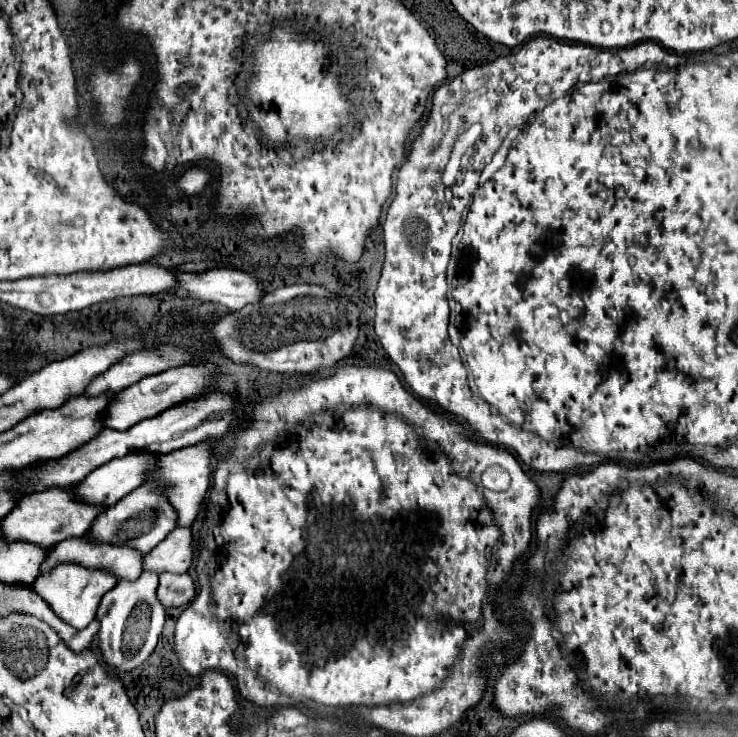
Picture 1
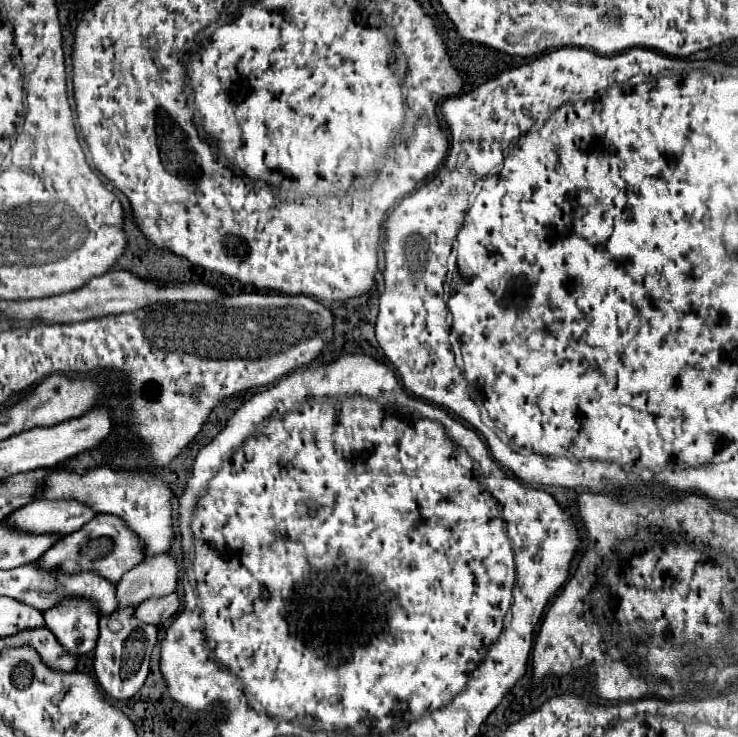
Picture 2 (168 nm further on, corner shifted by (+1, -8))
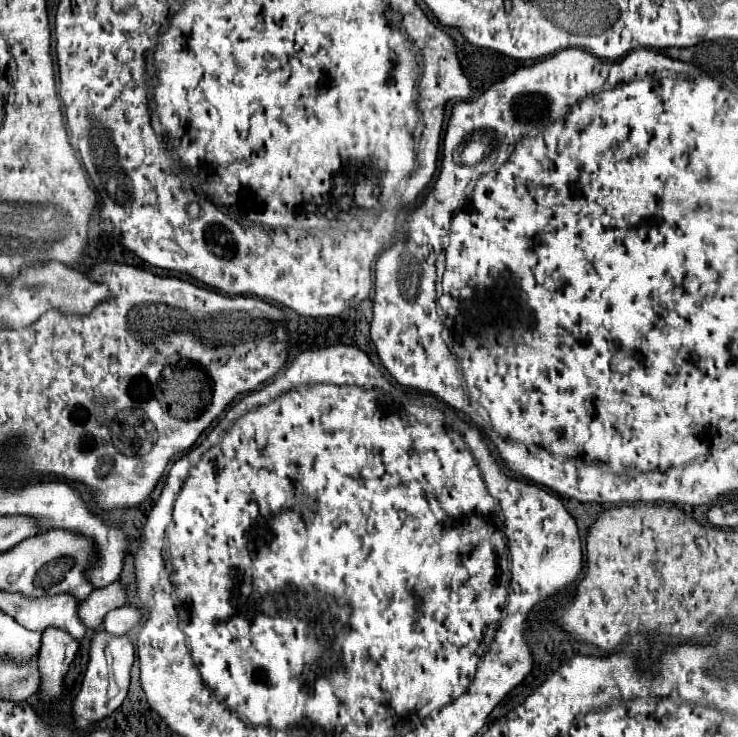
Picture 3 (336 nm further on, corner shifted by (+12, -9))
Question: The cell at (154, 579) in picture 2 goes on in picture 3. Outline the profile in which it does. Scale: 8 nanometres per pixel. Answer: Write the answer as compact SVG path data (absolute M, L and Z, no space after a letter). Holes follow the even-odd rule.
M114 582L106 588L92 590L92 594L80 602L78 618L80 618L80 622L84 622L86 628L98 630L104 620L104 614L122 604L126 604L126 592L120 582Z

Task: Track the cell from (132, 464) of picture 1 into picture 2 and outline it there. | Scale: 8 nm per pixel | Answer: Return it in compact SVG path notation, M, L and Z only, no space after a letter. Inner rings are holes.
M37 499L31 505L25 505L23 509L17 509L7 521L15 523L17 529L27 529L31 533L63 533L69 535L77 529L81 529L83 523L89 523L97 513L87 507L81 501L71 501L71 499Z

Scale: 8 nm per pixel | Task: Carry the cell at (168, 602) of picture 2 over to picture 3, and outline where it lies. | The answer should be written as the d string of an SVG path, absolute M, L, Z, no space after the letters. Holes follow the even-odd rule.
M120 606L120 608L110 610L104 616L102 628L112 636L122 636L122 634L128 634L138 624L138 620L140 620L140 612L136 608Z

